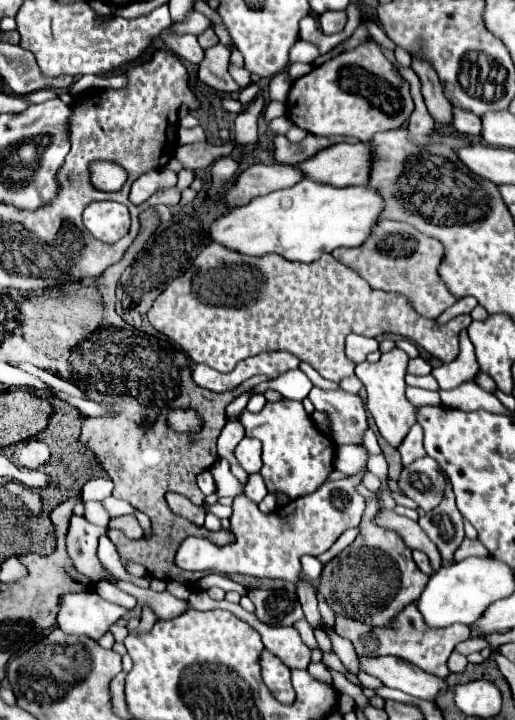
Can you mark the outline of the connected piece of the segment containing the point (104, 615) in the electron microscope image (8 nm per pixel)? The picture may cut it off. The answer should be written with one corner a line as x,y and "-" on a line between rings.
95,591
69,593
61,599
57,627
69,635
87,635
89,639
99,641
115,621
129,613
131,609
109,603

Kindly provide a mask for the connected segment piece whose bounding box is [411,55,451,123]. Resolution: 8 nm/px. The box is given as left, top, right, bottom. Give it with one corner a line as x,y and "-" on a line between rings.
411,55
411,69
421,79
421,93
425,97
425,105
431,113
431,117
439,123
451,123
451,103
443,95
443,87
439,83
439,77
431,63
427,59
419,59

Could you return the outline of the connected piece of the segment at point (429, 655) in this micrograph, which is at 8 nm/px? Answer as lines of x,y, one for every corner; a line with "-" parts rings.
415,601
403,607
399,615
395,615
395,621
391,621
387,627
367,627
365,623
359,623
349,617
335,615
335,633
349,639
357,651
359,657
383,657
383,655
395,655
399,659
405,659
409,663
418,666
427,673
440,678
446,678
451,671
447,669
447,659
457,643
471,637
471,629
467,625
453,625
445,629
431,629
423,623
423,615
419,615
419,609
415,607

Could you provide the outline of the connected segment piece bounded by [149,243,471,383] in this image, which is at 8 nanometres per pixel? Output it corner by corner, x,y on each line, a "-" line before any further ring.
211,243
197,255
193,267
187,269
185,275
173,279
169,287
155,299
153,307
149,309
149,323
159,333
169,337
195,363
207,363
221,373
233,371
235,363
241,359
271,349
289,351
301,361
307,361
323,379
339,383
341,379
351,377
355,371
355,363
345,357
345,337
349,333
369,337
379,333
395,333
415,341
439,361
451,363
459,353
457,335
471,323
471,315
457,315
449,323
437,325
435,319
419,315
405,295
375,291
359,273
339,263
333,255
323,255
315,261
315,265
305,265
291,263
281,255
247,257
239,255
239,251
227,251
227,247

